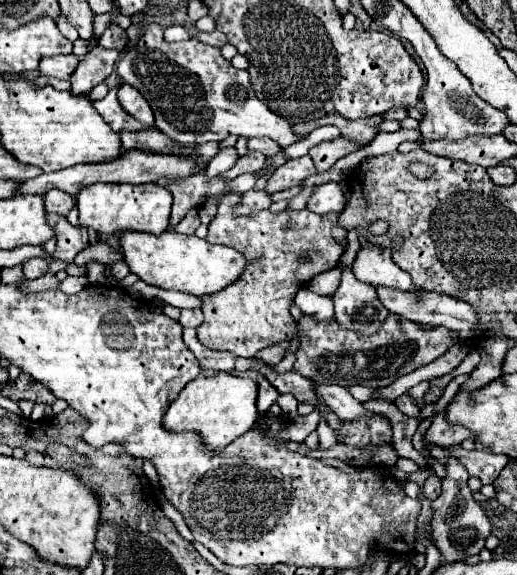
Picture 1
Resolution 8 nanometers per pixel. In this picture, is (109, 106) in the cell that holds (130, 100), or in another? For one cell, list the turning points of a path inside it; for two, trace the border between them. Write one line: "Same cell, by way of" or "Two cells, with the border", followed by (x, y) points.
Two cells, with the border (120, 86), (117, 94), (121, 106), (146, 127)

